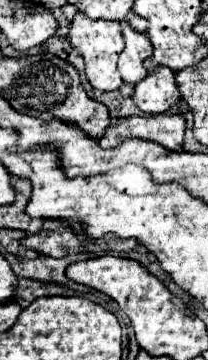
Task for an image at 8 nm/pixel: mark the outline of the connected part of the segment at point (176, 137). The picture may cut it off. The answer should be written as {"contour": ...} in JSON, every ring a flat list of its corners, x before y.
{"contour":[[142,115,126,119,130,137,154,141,168,151,178,151,184,141,186,121,182,115]]}

